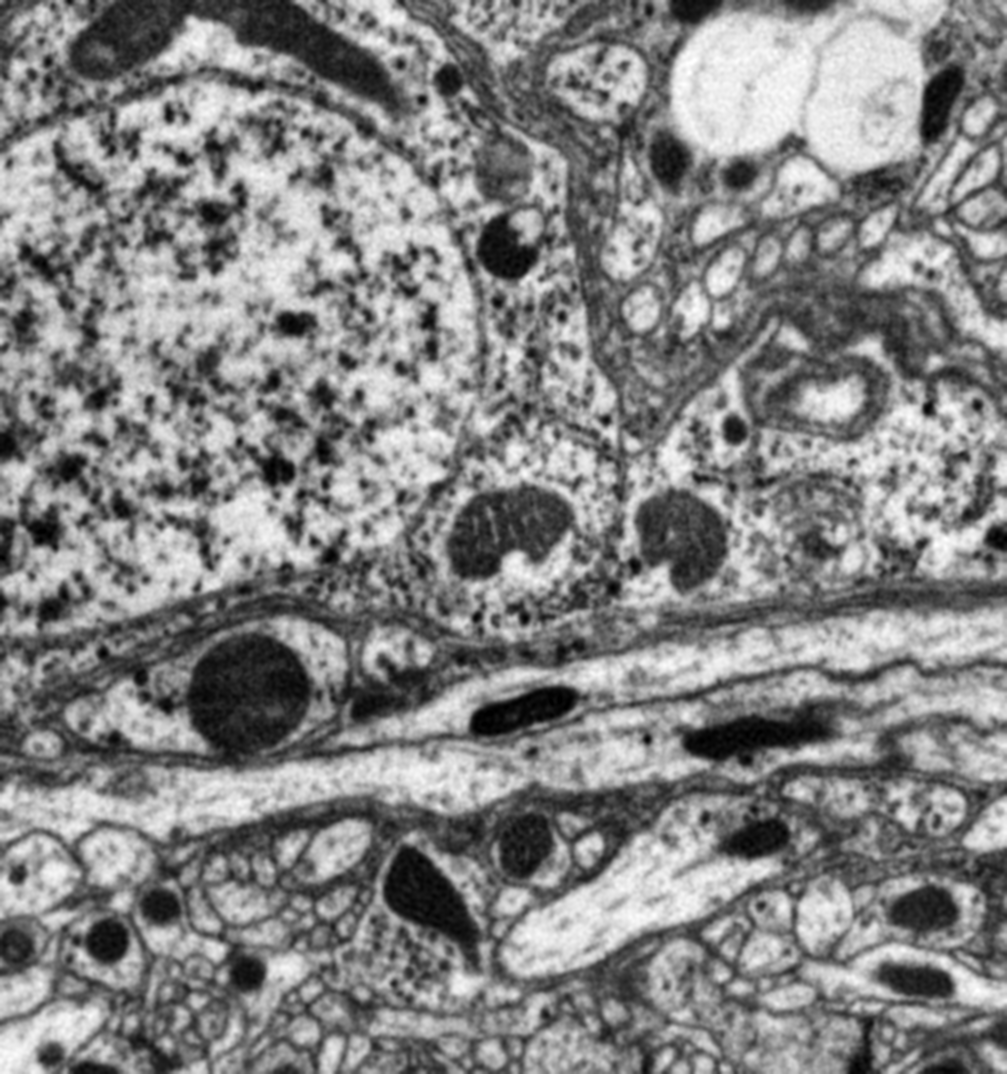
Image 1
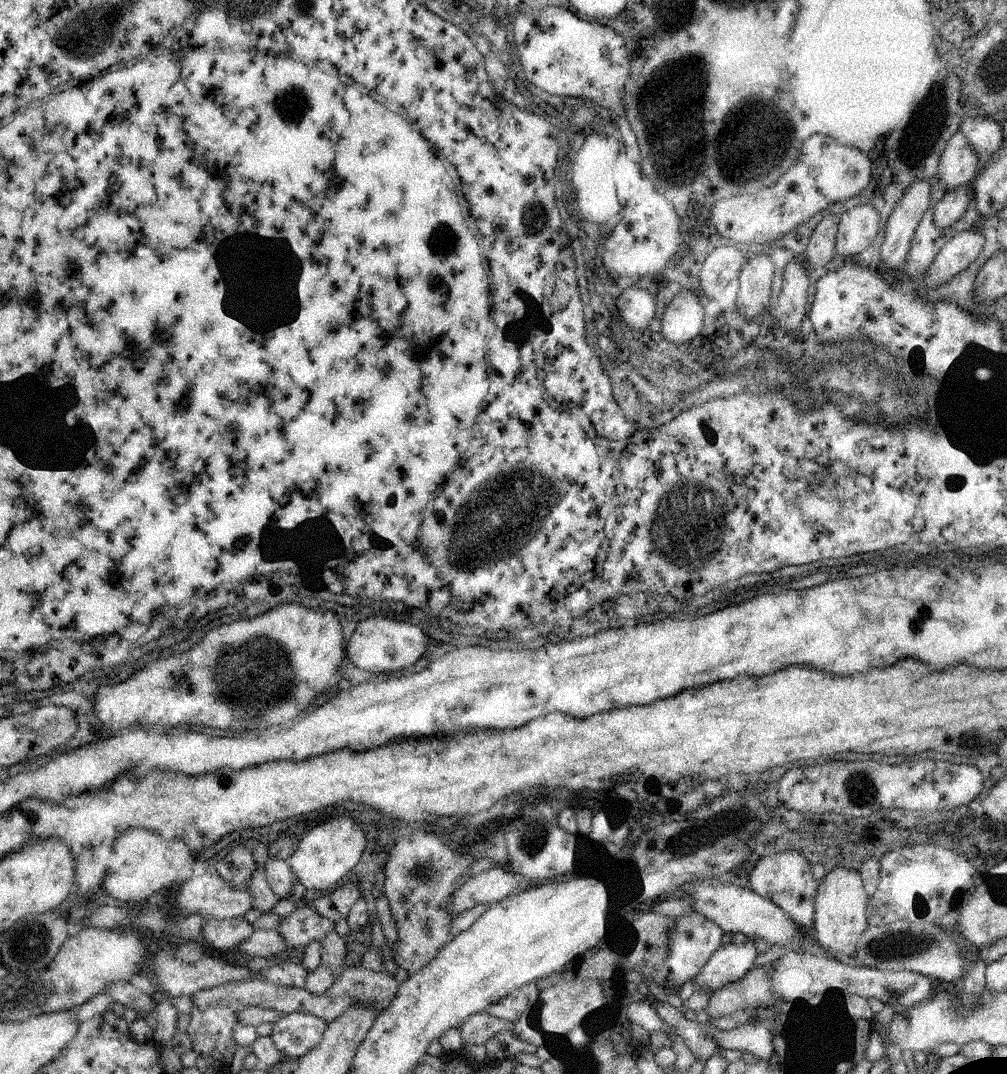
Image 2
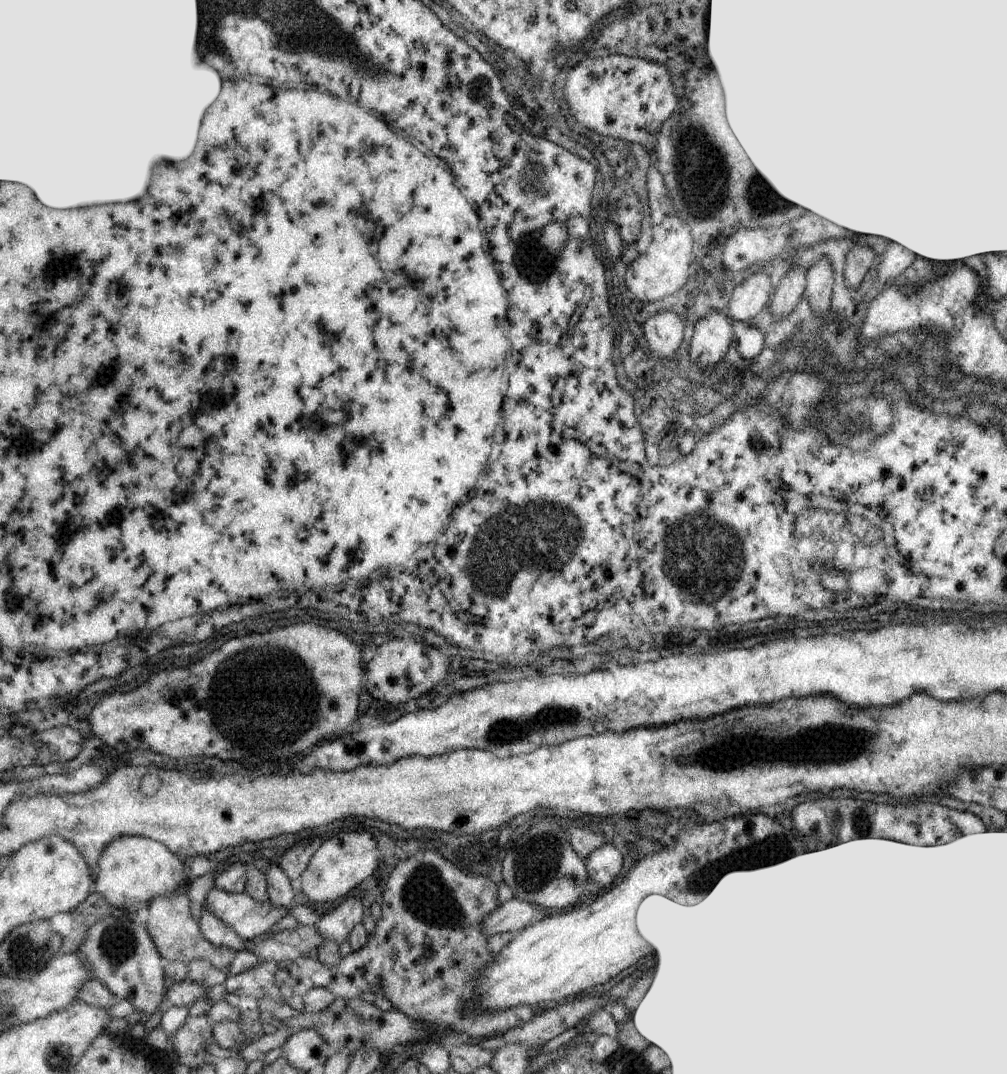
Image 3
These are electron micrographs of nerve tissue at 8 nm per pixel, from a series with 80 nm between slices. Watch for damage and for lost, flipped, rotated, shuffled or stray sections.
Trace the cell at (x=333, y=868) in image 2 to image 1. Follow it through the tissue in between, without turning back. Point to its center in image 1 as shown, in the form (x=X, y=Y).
(x=339, y=846)

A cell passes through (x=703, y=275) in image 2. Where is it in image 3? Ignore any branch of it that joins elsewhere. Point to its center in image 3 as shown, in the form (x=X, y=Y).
(x=747, y=301)

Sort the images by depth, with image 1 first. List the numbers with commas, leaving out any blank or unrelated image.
1, 3, 2

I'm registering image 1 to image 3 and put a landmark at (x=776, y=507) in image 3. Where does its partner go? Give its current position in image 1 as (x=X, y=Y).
(x=754, y=490)

